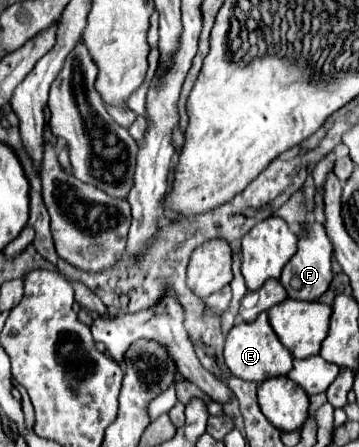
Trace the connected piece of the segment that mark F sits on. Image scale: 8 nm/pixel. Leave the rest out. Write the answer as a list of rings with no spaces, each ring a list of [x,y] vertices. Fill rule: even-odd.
[[[306,223],[308,229],[312,229],[312,237],[300,237],[298,239],[298,251],[296,257],[284,267],[284,273],[280,277],[280,283],[284,285],[288,297],[300,299],[300,301],[316,301],[320,299],[332,281],[332,269],[330,269],[330,255],[332,255],[332,243],[326,235],[324,225],[320,223]]]

